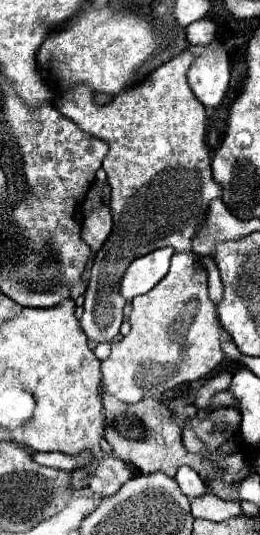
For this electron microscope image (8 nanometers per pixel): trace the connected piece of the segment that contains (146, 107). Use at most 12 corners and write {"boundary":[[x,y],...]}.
{"boundary":[[181,52],[109,104],[57,110],[103,138],[113,232],[81,328],[111,342],[119,282],[155,248],[191,244],[209,200],[205,106]]}

